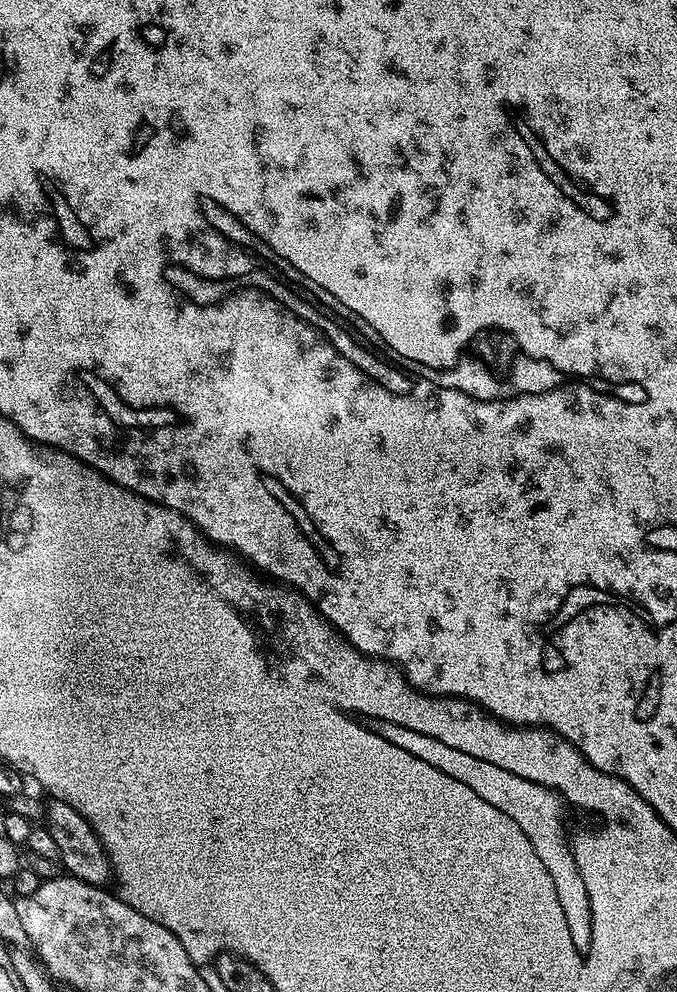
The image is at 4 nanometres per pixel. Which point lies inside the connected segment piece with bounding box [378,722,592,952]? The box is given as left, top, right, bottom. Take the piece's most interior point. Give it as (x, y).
(536, 809)

